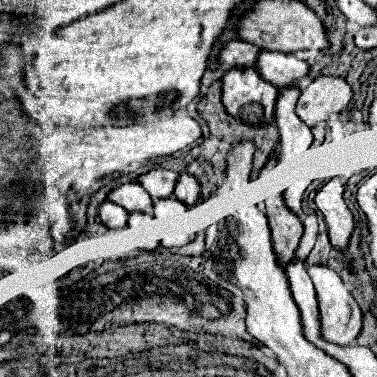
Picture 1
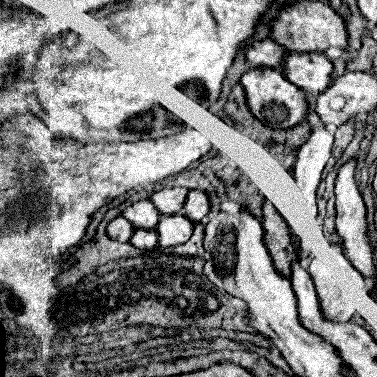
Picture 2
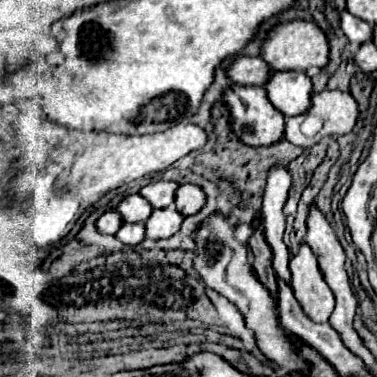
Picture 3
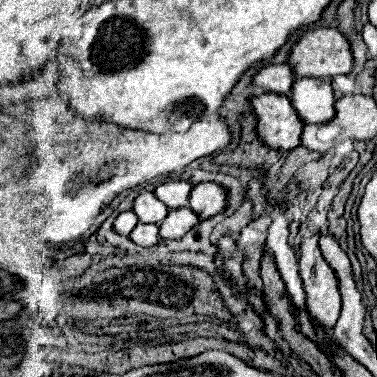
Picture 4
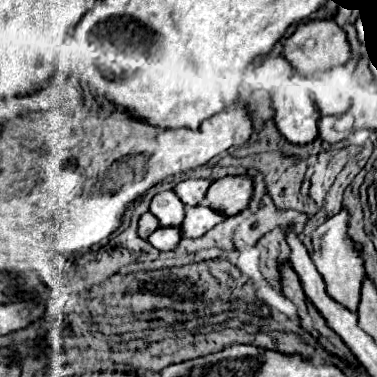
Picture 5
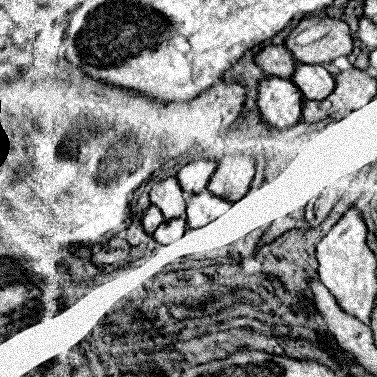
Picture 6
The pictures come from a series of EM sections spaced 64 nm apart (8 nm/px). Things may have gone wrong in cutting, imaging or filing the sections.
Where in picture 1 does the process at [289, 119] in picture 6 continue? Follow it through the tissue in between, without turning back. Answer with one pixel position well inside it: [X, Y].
[241, 87]

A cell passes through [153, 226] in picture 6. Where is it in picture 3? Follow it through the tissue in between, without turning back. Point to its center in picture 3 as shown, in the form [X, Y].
[110, 223]

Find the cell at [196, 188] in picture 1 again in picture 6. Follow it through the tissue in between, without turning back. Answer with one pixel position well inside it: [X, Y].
[234, 177]

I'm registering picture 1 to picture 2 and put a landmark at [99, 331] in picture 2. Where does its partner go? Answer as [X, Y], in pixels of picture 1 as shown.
[105, 329]

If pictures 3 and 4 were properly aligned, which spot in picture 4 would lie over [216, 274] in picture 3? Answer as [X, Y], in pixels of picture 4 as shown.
[225, 277]

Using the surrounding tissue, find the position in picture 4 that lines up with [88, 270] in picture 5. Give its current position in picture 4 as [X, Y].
[71, 264]

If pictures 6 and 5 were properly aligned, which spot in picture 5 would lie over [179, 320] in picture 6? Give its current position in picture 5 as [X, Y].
[175, 312]

